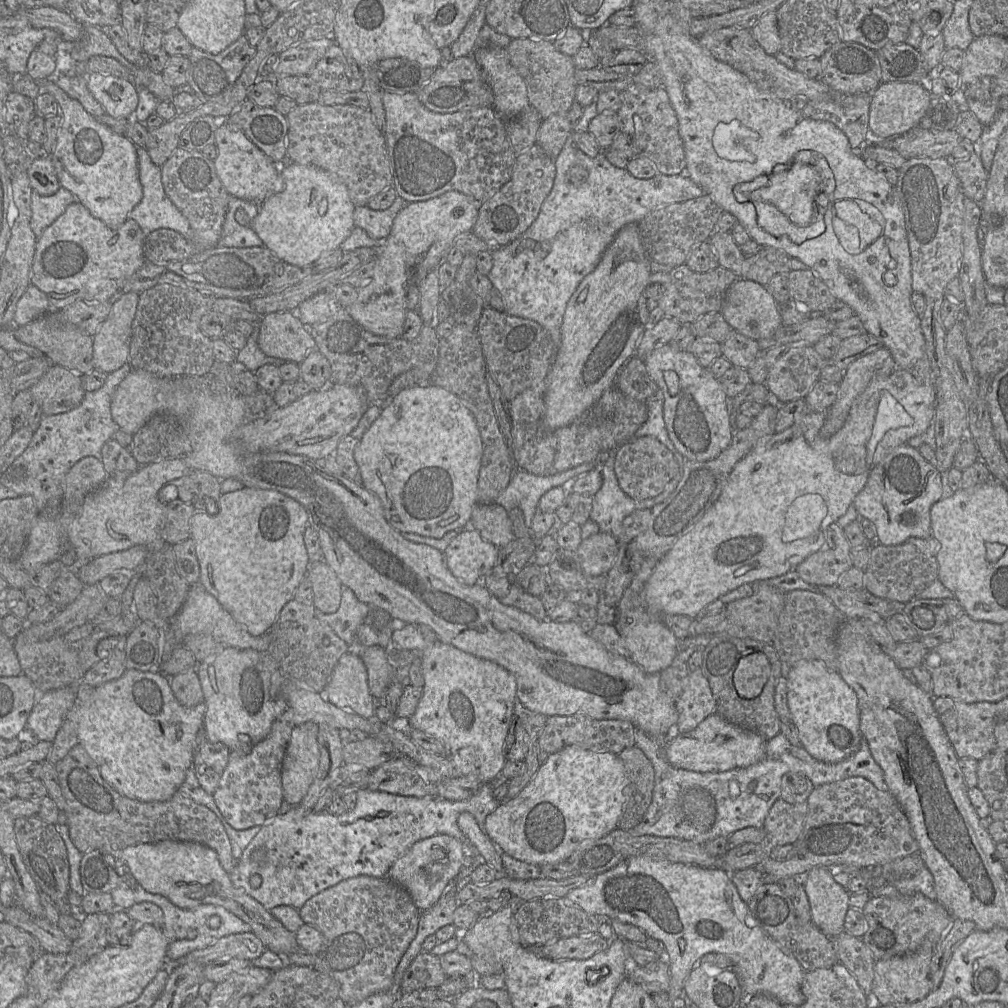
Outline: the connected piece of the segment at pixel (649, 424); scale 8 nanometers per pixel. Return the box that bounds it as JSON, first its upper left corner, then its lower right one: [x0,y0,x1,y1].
[634,389,679,453]

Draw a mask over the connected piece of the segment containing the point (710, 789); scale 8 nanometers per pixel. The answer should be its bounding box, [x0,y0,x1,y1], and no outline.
[628,727,889,845]

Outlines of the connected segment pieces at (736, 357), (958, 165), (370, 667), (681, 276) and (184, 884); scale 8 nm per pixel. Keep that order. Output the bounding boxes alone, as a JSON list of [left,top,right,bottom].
[[720,329,760,369],[954,152,989,204],[360,646,396,698],[658,264,737,324],[114,840,300,955]]

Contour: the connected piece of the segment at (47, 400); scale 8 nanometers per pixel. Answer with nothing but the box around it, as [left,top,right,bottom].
[29,364,86,415]

